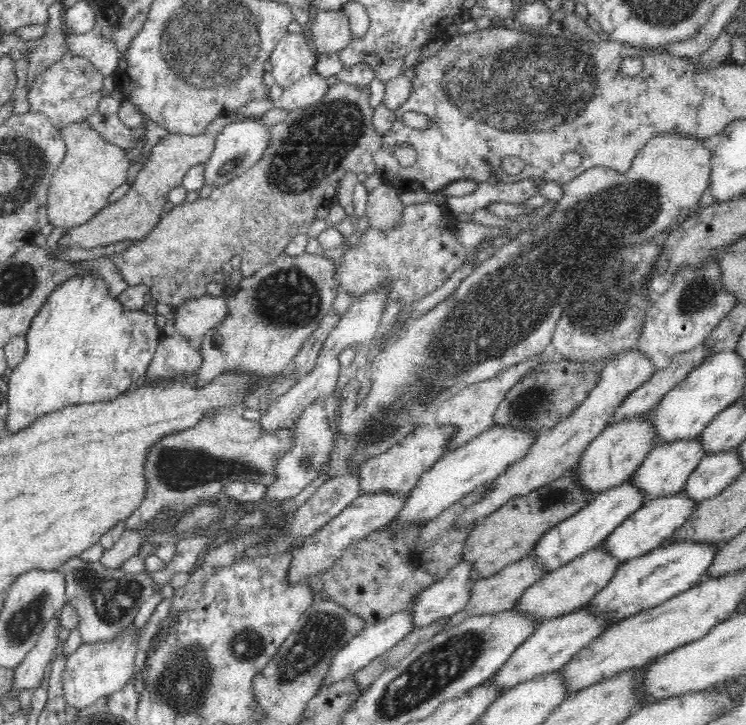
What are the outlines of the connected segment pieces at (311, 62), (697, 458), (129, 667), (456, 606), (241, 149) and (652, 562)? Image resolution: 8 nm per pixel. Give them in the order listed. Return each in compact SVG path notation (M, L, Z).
M287 32L276 44L269 57L269 61L272 64L271 73L275 78L275 84L284 89L287 85L294 84L305 74L314 73L318 55L313 42L307 34L291 34Z
M701 435L694 436L690 440L665 442L654 447L643 464L635 472L630 482L634 482L634 486L645 492L645 498L662 498L668 494L678 493L688 484L690 475L698 467L698 464L704 460L706 448L701 444Z
M122 634L113 641L82 643L72 655L66 657L63 695L70 709L88 708L126 686L126 681L130 680L134 670L134 656L138 650L136 642L138 640L134 634Z
M460 560L440 582L426 587L415 598L410 613L413 613L416 628L425 628L444 616L451 617L467 605L476 584L470 577L472 569L471 561Z
M236 122L228 124L215 140L215 147L210 158L204 165L203 185L210 186L211 190L228 184L238 178L245 170L254 166L262 158L263 152L268 148L268 127L258 122Z
M693 541L661 544L641 557L620 564L610 582L598 591L589 604L593 606L597 616L605 617L614 623L662 605L706 578L707 568L711 565L718 547Z

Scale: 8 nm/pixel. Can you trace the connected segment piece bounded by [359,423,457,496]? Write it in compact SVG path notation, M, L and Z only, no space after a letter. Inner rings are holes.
M451 425L425 426L406 434L401 442L393 445L385 454L366 462L359 472L360 489L362 494L378 494L383 491L390 491L396 495L408 495L415 486L418 486L419 478L424 472L431 470L436 462L442 460L448 451L449 442L457 433L457 428Z

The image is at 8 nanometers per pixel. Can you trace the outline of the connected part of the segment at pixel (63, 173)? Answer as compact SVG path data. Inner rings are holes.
M85 119L72 123L65 128L61 128L62 139L66 145L66 154L61 164L57 166L49 186L47 196L48 222L59 230L69 230L71 226L80 226L83 222L88 222L99 210L106 206L108 196L125 184L128 167L131 165L130 159L126 157L127 151L119 146L110 146L100 133L89 125Z

